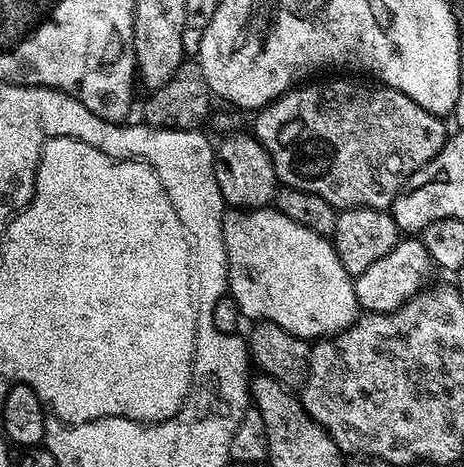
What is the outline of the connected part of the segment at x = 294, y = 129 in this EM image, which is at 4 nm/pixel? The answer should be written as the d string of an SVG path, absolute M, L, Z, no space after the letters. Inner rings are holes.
M322 81L319 85L306 84L310 83L302 83L295 88L286 90L275 101L265 105L263 109L257 110L255 117L258 118L254 121L252 133L264 147L266 154L272 159L274 173L282 185L296 187L300 191L312 191L312 195L320 195L320 199L328 199L328 203L339 211L344 209L389 210L407 179L416 171L420 171L420 167L427 165L442 150L443 145L446 144L448 130L446 130L445 123L442 122L445 120L437 113L424 111L424 107L420 107L415 101L408 99L408 95L404 95L400 91L379 87L374 83L357 85L354 81Z

